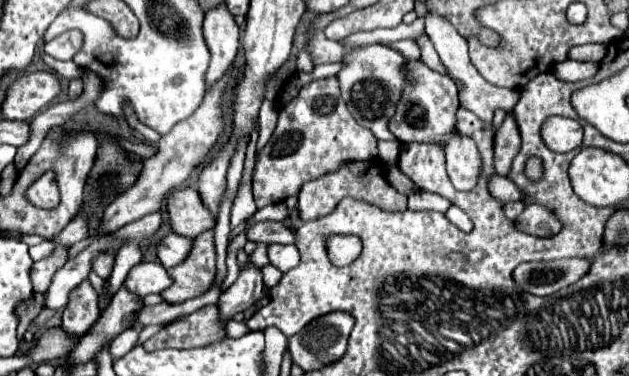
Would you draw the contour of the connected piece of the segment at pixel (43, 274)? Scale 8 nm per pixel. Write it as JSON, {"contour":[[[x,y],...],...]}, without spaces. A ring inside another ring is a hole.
{"contour":[[[55,245],[55,253],[51,253],[49,257],[33,263],[31,267],[31,281],[33,281],[33,289],[39,293],[45,293],[53,273],[63,267],[63,263],[69,259],[69,247],[65,245]]]}

